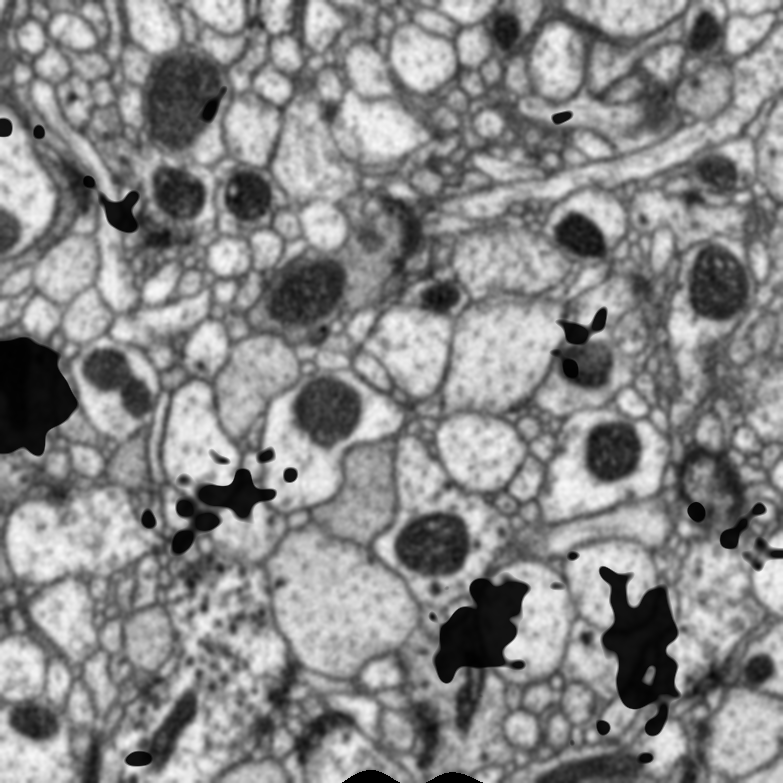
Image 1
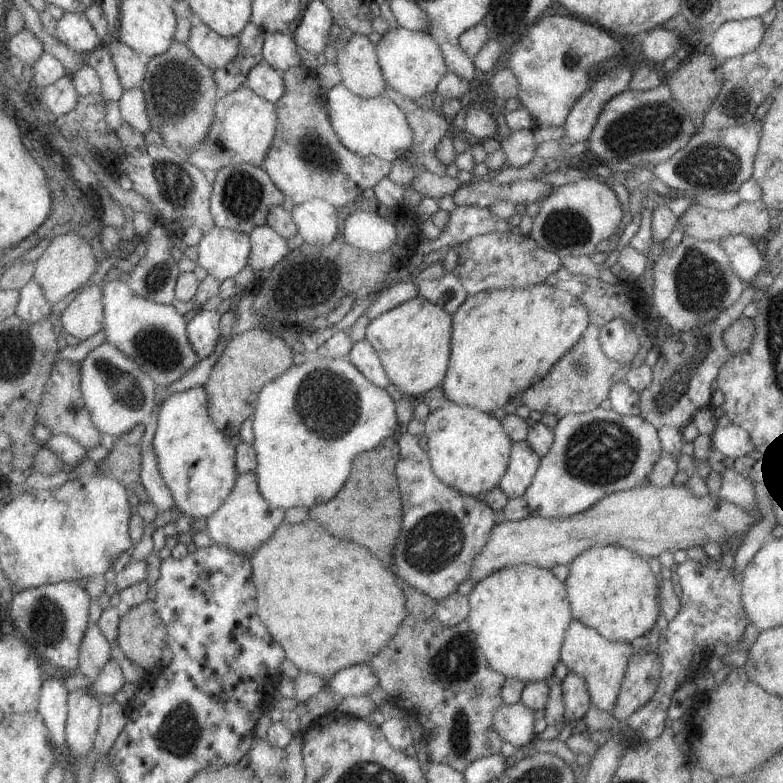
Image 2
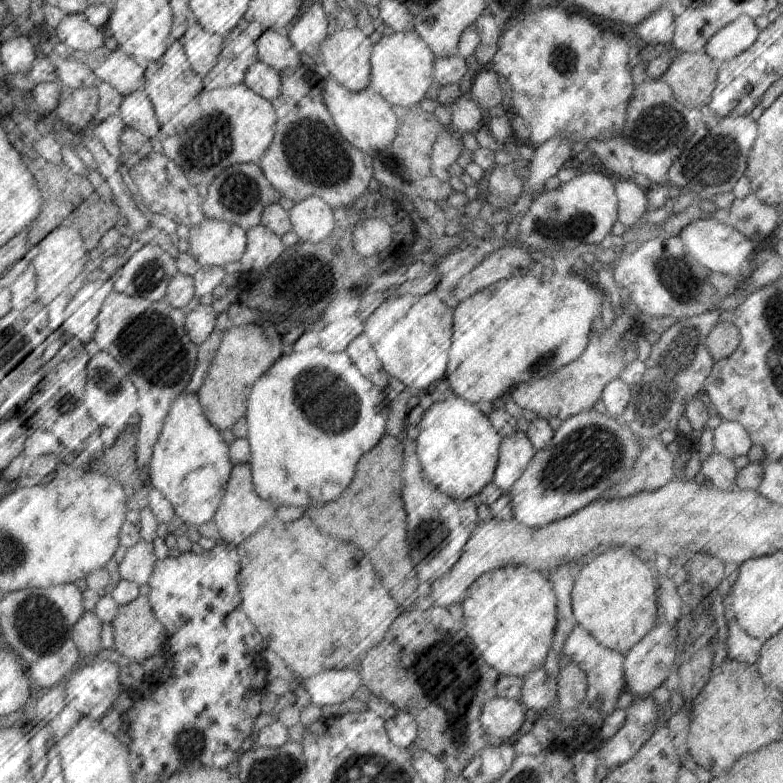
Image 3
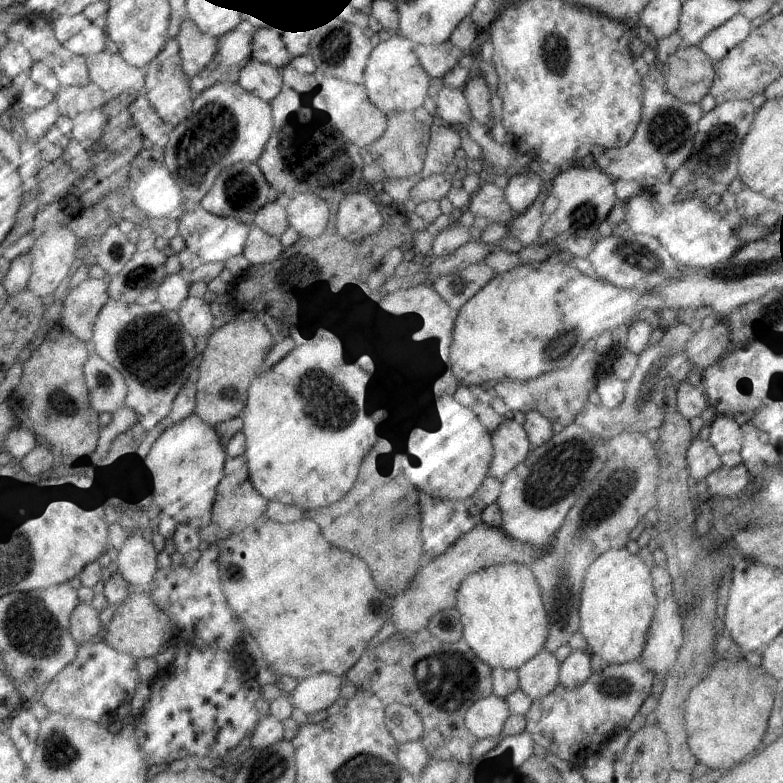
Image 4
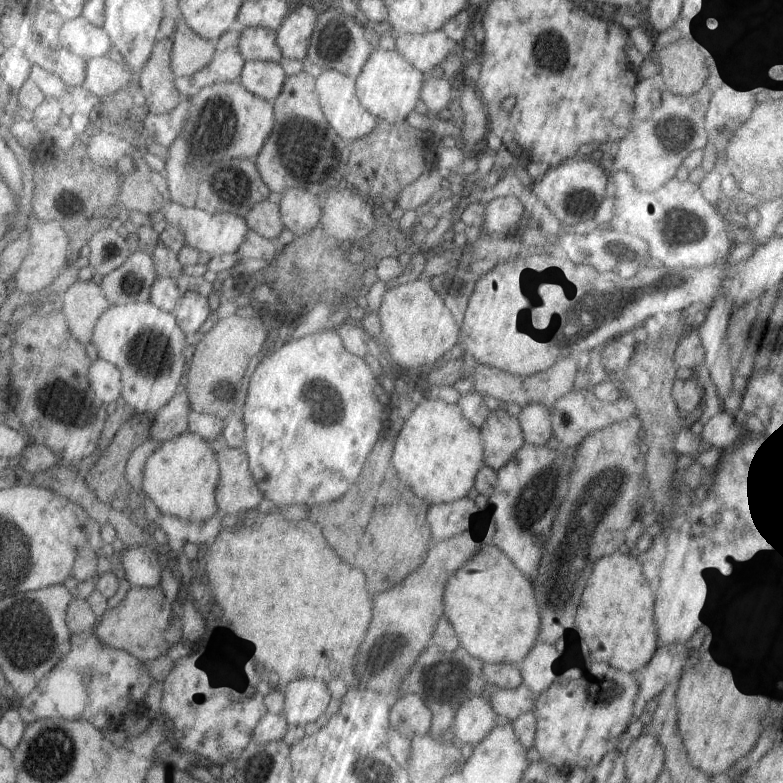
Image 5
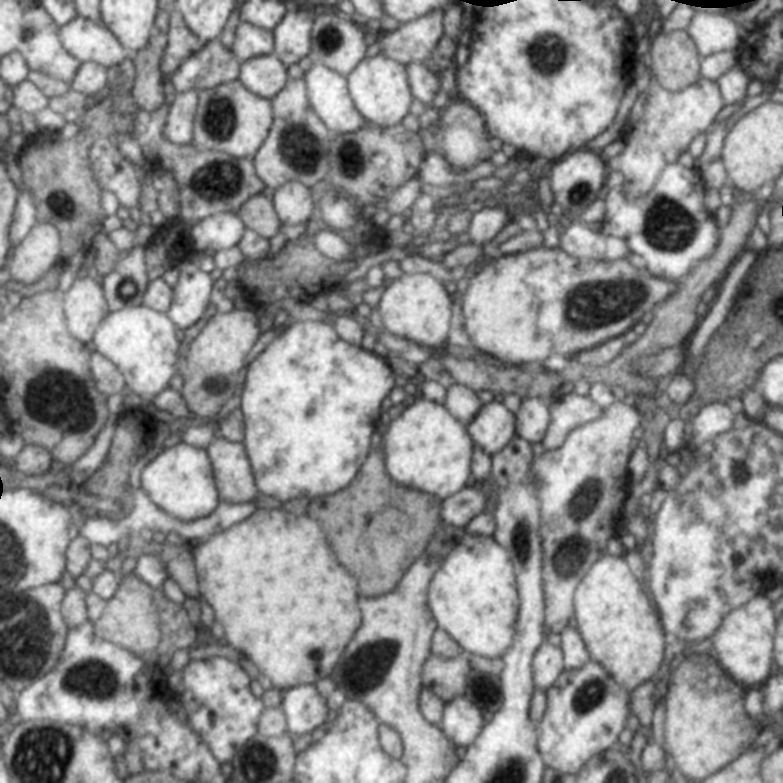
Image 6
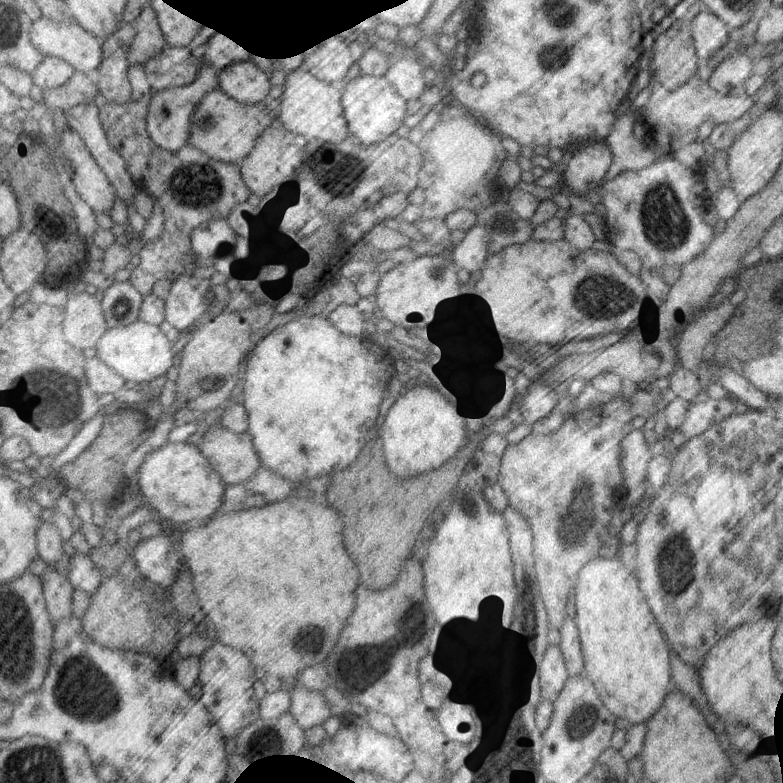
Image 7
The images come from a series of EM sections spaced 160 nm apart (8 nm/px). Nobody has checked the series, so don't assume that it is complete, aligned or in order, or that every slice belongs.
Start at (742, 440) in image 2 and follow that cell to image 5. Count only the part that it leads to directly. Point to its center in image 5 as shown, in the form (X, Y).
(722, 431)

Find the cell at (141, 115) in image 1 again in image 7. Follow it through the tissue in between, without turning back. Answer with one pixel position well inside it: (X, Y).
(169, 122)

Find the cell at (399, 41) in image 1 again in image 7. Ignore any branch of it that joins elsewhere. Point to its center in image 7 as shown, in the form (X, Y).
(374, 110)

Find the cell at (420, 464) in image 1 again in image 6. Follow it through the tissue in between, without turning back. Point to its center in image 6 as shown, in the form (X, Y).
(457, 510)

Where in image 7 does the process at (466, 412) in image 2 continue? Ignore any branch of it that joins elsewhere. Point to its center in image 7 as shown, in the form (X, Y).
(421, 431)

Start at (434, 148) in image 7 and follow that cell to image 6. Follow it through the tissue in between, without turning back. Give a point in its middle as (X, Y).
(462, 138)

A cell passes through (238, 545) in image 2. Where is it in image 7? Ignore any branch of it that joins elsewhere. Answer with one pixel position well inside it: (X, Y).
(231, 452)

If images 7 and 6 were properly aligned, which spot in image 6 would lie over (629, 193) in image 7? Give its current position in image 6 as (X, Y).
(621, 190)

